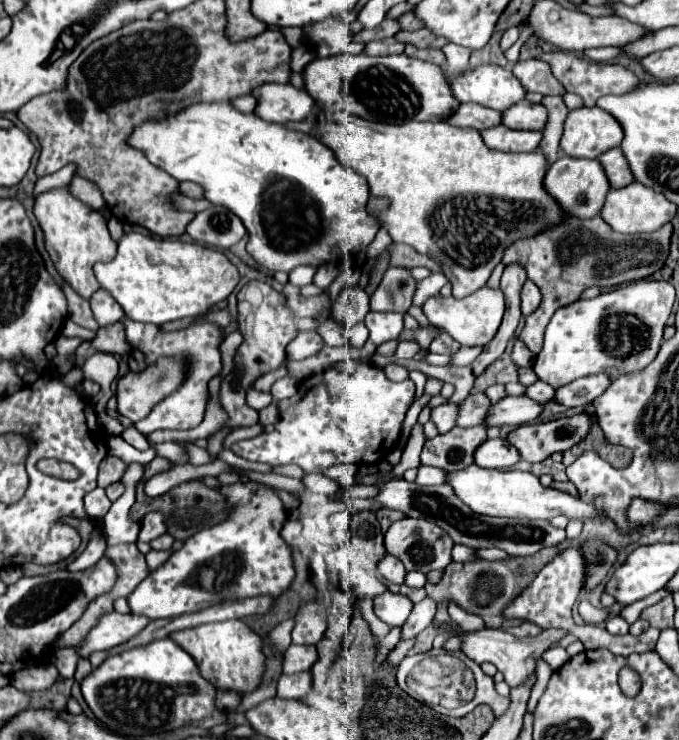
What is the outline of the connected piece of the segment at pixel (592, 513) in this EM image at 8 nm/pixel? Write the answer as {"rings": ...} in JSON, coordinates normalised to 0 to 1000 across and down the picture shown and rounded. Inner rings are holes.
{"rings":[[[700,626],[685,631],[685,636],[664,636],[658,639],[655,653],[670,664],[670,669],[694,685],[703,696],[720,699],[761,699],[761,701],[814,701],[832,693],[838,701],[873,701],[891,699],[873,682],[856,677],[853,672],[841,672],[838,666],[800,658],[785,639],[776,636],[735,636],[735,634],[708,634]]]}

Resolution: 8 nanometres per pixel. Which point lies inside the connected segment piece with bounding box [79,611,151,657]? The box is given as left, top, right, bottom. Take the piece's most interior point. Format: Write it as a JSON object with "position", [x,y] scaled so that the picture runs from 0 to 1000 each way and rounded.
{"position":[166,850]}

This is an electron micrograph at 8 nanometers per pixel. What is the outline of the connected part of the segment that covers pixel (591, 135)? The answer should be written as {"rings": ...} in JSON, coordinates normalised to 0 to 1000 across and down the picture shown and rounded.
{"rings":[[[856,145],[835,153],[826,201],[838,212],[879,215],[918,188],[915,169],[882,145]]]}

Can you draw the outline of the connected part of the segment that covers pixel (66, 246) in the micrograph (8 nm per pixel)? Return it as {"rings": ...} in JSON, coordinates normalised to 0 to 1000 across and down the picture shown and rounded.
{"rings":[[[99,253],[75,255],[52,269],[49,291],[57,299],[66,320],[66,336],[78,353],[84,369],[108,388],[113,399],[122,404],[134,404],[134,399],[146,391],[146,380],[140,377],[137,358],[143,353],[161,353],[172,342],[172,328],[163,323],[161,309],[152,293],[122,277],[116,269],[105,266]]]}

